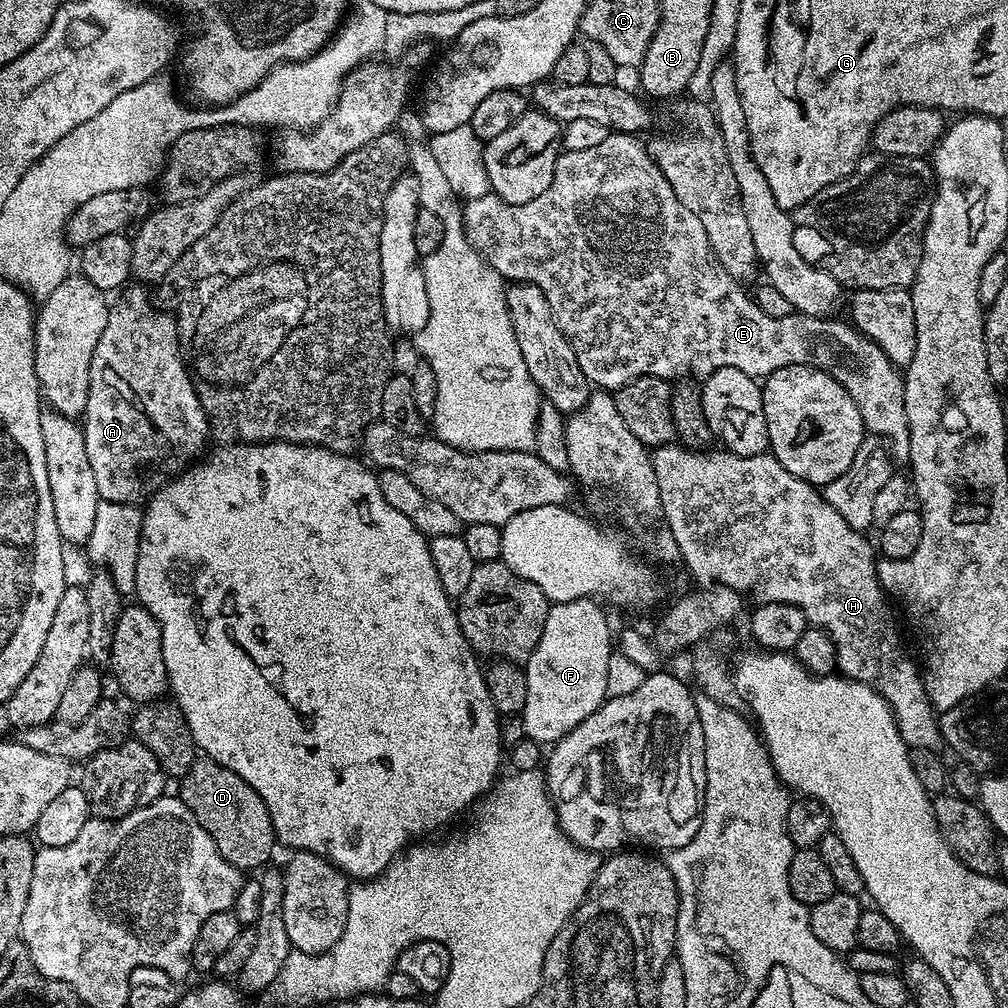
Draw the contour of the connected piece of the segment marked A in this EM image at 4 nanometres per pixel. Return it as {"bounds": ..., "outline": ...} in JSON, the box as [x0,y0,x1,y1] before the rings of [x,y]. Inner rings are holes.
{"bounds":[82,287,210,506],"outline":[[[129,287],[123,293],[123,295],[125,294],[124,304],[113,303],[111,305],[106,330],[102,330],[102,338],[98,338],[98,346],[94,346],[94,354],[90,358],[90,394],[86,398],[82,427],[84,429],[84,441],[86,442],[86,458],[90,458],[90,467],[94,469],[94,482],[98,482],[100,499],[140,506],[151,498],[163,484],[175,480],[185,468],[189,467],[201,455],[200,447],[203,446],[204,439],[206,441],[209,439],[210,429],[208,415],[202,410],[202,402],[198,398],[196,387],[192,385],[191,375],[180,350],[180,335],[176,329],[175,319],[169,313],[167,316],[166,313],[151,308],[148,305],[148,296],[143,292],[143,290],[145,291],[143,287],[140,287],[141,289],[131,288]]]}

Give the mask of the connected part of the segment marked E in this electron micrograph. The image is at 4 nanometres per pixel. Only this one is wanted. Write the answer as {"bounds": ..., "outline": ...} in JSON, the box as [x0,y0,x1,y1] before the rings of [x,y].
{"bounds":[463,132,910,462],"outline":[[[612,132],[606,138],[606,142],[593,146],[590,150],[574,150],[573,152],[561,151],[556,157],[554,166],[554,182],[534,202],[522,202],[511,204],[501,196],[487,194],[474,198],[463,205],[465,233],[474,246],[474,250],[498,274],[503,276],[505,281],[517,284],[533,284],[546,296],[550,309],[562,334],[573,346],[577,354],[578,364],[581,366],[582,374],[589,385],[600,390],[615,390],[628,384],[634,378],[643,376],[657,376],[669,382],[677,378],[688,378],[697,376],[703,378],[714,374],[714,370],[733,368],[742,370],[742,374],[753,378],[766,378],[774,370],[782,370],[782,366],[798,366],[805,364],[811,368],[821,368],[826,374],[830,374],[840,385],[848,391],[850,398],[858,406],[862,414],[862,422],[865,429],[873,437],[890,445],[890,455],[893,461],[904,462],[908,459],[910,450],[910,430],[906,422],[906,402],[904,401],[904,378],[898,371],[896,365],[890,363],[886,354],[867,336],[857,332],[851,323],[836,320],[837,318],[825,318],[822,316],[801,316],[793,314],[786,318],[770,318],[770,314],[762,314],[762,310],[756,304],[751,295],[744,293],[745,285],[736,280],[716,261],[712,254],[712,247],[706,238],[706,229],[702,227],[702,218],[698,218],[682,202],[678,202],[678,194],[670,186],[670,182],[662,174],[662,170],[652,161],[645,141],[637,138],[630,132]]]}

